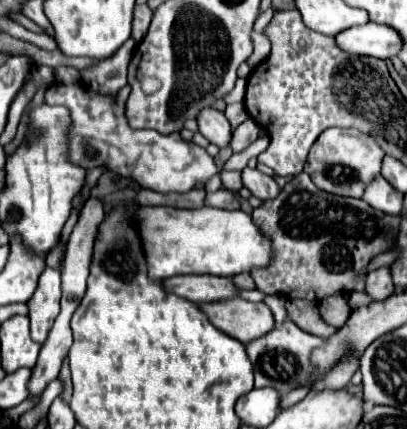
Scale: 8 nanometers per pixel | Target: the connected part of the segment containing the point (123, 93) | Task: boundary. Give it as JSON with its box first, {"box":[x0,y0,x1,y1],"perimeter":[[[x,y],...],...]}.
{"box":[45,84,219,194],"perimeter":[[[53,84],[45,90],[45,102],[47,104],[63,104],[71,110],[73,126],[71,126],[71,160],[83,168],[93,168],[93,166],[107,166],[119,176],[133,176],[143,188],[161,192],[161,194],[183,194],[195,188],[195,184],[207,184],[211,176],[215,176],[219,170],[215,166],[215,160],[205,152],[205,148],[183,140],[179,134],[159,134],[155,130],[133,130],[129,128],[125,120],[125,100],[130,94],[131,88],[127,84],[117,94],[117,100],[113,102],[107,96],[99,96],[97,92],[89,90],[83,84]]]}

